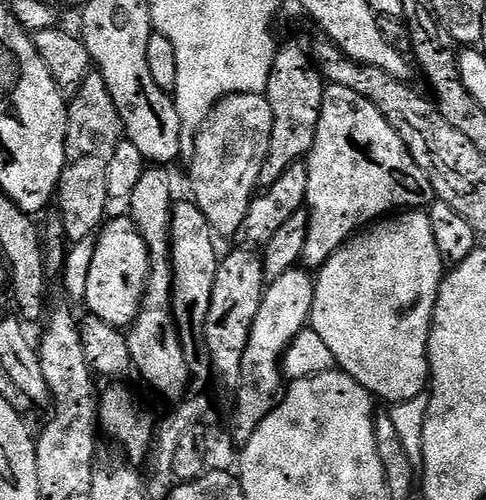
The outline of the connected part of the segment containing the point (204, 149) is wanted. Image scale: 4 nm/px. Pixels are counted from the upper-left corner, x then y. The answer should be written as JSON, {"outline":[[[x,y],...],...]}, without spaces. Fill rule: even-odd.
{"outline":[[[239,93],[221,99],[213,106],[212,113],[201,126],[201,132],[197,134],[193,146],[193,157],[187,163],[189,179],[193,182],[191,198],[199,205],[199,209],[203,209],[203,217],[207,217],[207,221],[218,236],[236,236],[239,225],[243,225],[247,209],[259,187],[259,173],[263,173],[263,165],[267,161],[272,128],[271,105],[265,100],[264,94],[255,93]]]}

